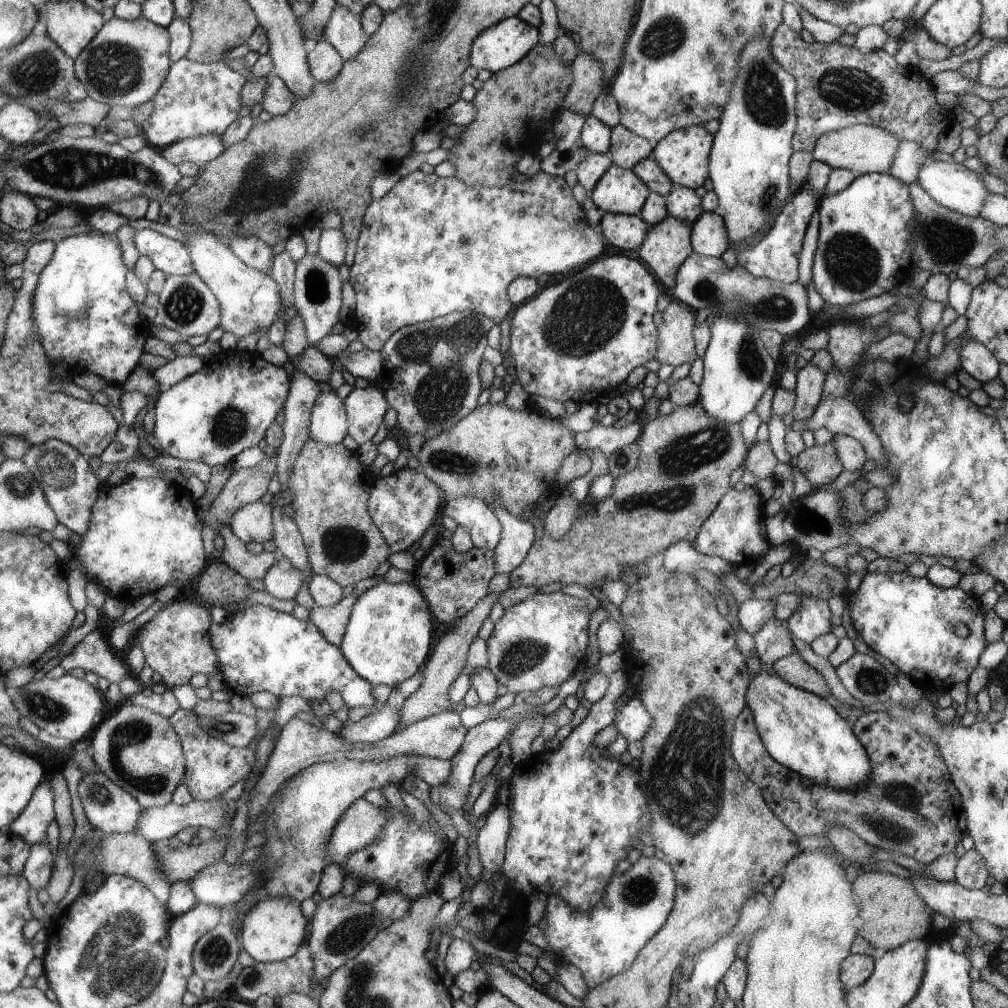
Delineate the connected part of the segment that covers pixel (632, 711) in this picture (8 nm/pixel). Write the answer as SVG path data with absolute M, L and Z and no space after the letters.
M638 698L628 700L628 702L616 712L613 722L616 724L621 736L626 740L642 740L646 736L649 728L653 726L654 717L651 715L642 701Z

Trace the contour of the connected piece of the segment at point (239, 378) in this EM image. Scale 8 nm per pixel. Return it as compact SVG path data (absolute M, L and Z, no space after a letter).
M257 350L252 352L226 352L207 359L206 364L174 386L161 392L154 403L154 438L164 455L185 461L203 462L208 466L230 466L233 458L247 448L256 447L272 426L276 414L282 410L288 394L288 374L262 358Z

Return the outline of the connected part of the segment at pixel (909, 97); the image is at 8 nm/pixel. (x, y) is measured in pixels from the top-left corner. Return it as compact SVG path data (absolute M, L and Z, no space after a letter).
M786 23L778 26L774 36L769 39L770 51L775 55L776 62L779 62L788 74L793 75L798 83L796 97L798 128L794 137L794 148L797 151L811 153L823 134L858 124L886 128L902 140L914 141L926 150L935 151L938 146L938 136L944 134L956 122L955 113L952 110L942 110L938 106L938 102L934 100L934 90L928 84L928 80L914 72L917 68L900 66L895 56L887 51L877 50L864 54L856 50L854 45L842 45L838 42L814 41L810 44L804 41L799 31L792 30L792 27Z

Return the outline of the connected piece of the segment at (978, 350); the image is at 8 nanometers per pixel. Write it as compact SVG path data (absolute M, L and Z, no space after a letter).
M972 338L960 346L962 376L976 378L982 385L999 376L999 362L984 343Z

